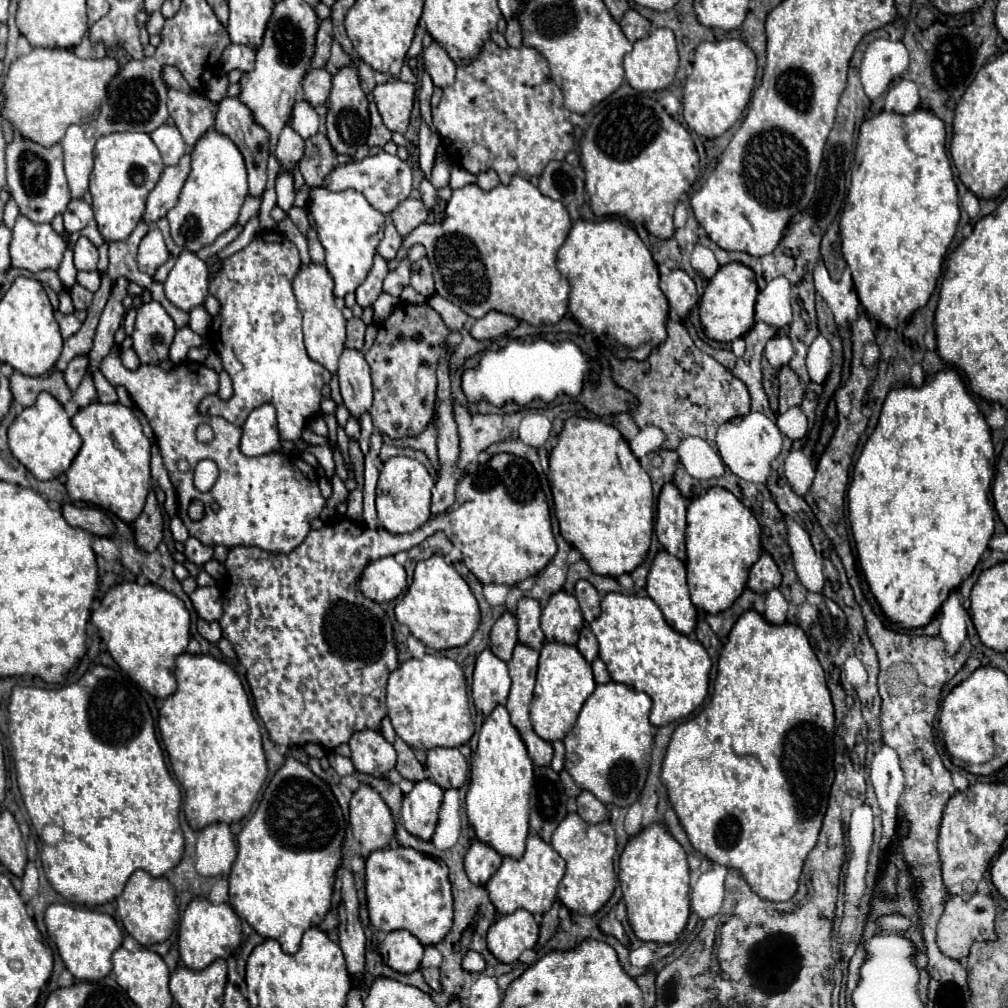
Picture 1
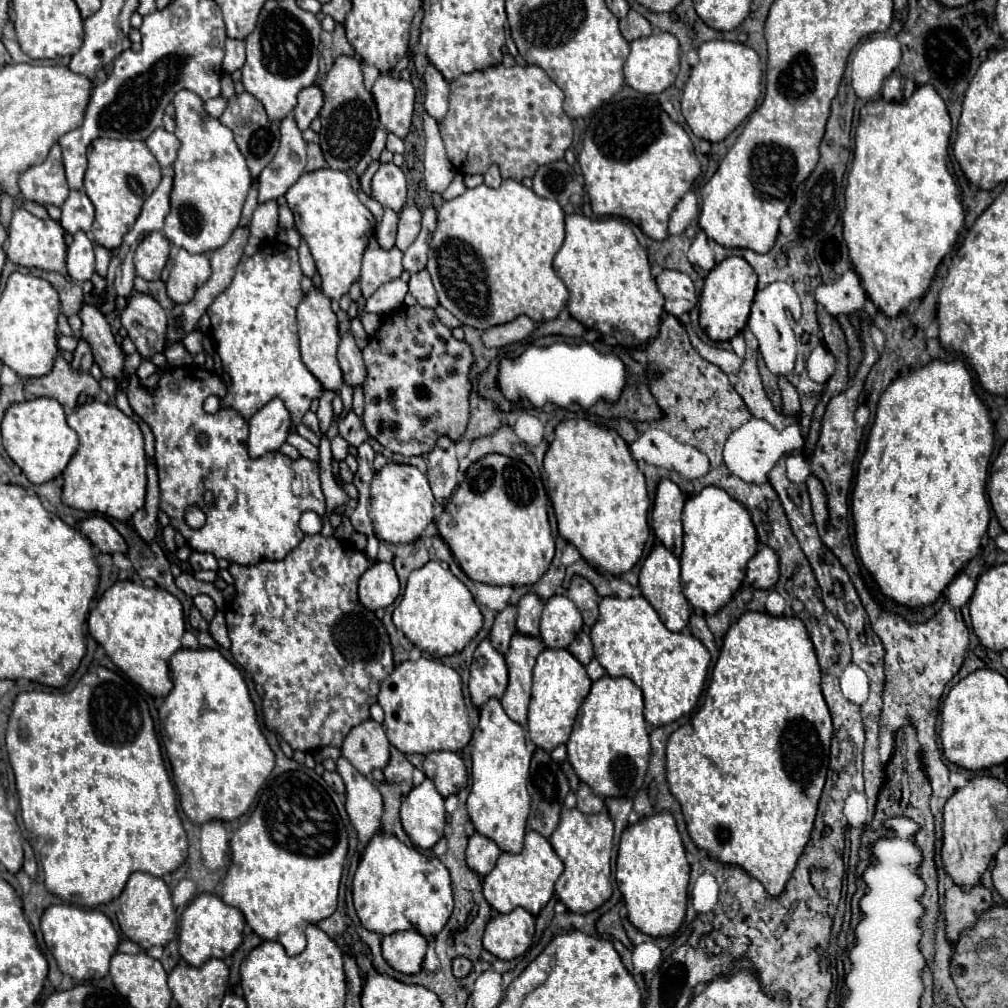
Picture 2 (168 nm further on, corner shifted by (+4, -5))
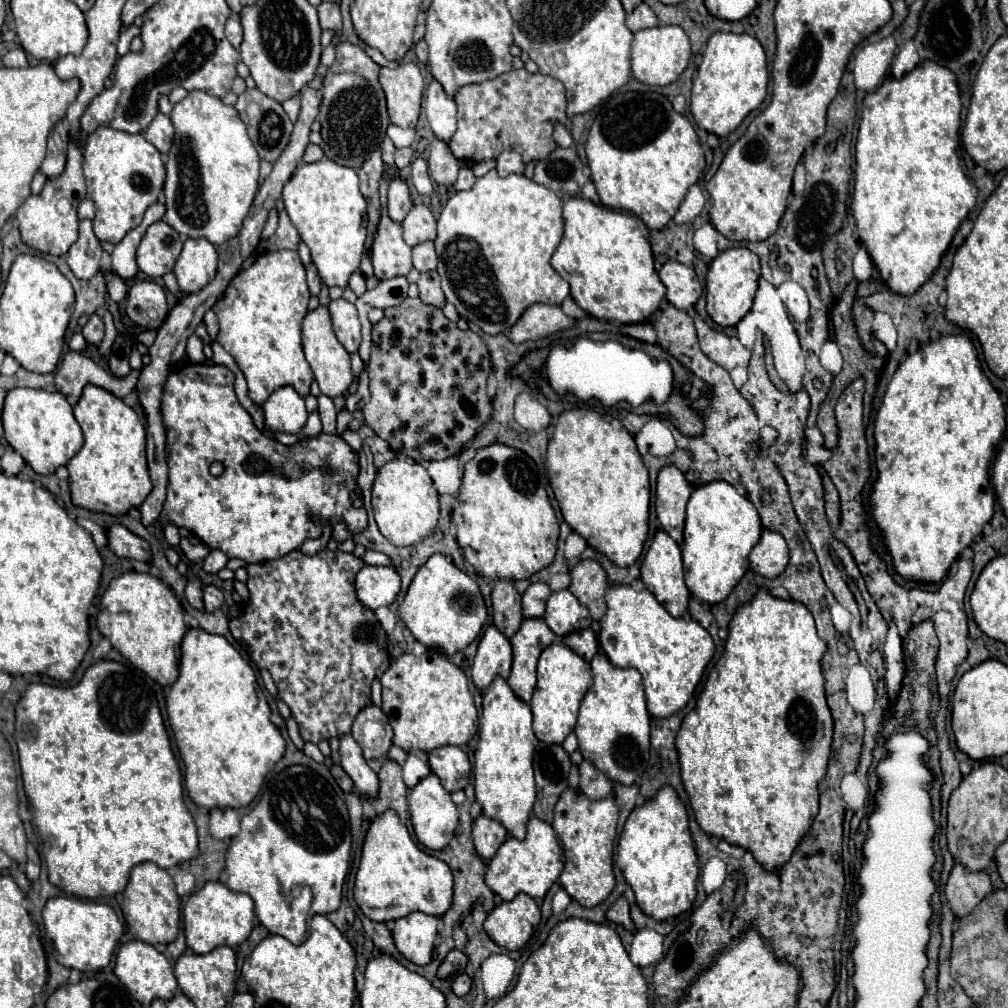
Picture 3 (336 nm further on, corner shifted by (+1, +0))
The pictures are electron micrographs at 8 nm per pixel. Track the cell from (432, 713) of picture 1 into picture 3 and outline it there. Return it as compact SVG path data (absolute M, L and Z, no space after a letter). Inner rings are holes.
M427 652L425 656L417 658L413 654L403 654L397 660L393 660L387 668L387 672L381 676L383 684L383 712L393 728L393 744L409 750L423 750L431 752L439 746L461 746L467 744L475 732L477 732L477 708L473 702L473 694L469 692L469 682L463 670L459 670L453 662L445 658L445 654L439 652Z

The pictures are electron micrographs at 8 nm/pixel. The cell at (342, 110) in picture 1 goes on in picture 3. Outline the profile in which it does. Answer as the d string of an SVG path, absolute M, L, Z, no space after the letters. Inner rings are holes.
M339 40L337 46L337 60L333 68L329 68L323 80L323 102L319 112L321 122L321 136L323 136L323 152L329 160L349 166L361 168L369 154L381 144L385 130L389 126L389 114L385 106L385 94L377 80L379 66L355 44L347 40Z

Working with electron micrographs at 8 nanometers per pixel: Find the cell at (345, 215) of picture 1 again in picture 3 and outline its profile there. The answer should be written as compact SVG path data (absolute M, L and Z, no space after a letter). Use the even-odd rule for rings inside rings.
M329 158L313 164L301 162L283 186L285 210L301 240L311 250L311 260L327 286L345 288L349 276L359 270L365 244L367 202L359 192L359 178L353 168L339 166Z

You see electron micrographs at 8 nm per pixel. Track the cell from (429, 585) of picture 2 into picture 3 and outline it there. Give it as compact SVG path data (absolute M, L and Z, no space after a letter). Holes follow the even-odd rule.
M433 554L417 570L407 596L399 606L399 616L421 644L445 656L453 656L455 652L465 650L479 636L487 610L477 582L461 572L447 556Z

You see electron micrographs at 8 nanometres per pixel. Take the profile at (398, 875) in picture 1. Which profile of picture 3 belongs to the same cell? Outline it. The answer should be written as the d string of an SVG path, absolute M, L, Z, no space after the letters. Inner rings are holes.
M383 812L383 816L375 816L367 830L353 894L361 912L373 922L397 920L415 910L443 916L451 908L453 876L445 862L425 854L411 840L407 826L395 812Z

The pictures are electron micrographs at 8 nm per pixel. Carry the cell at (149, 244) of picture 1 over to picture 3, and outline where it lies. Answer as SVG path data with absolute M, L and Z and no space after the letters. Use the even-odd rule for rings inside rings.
M163 220L151 224L137 248L137 266L151 278L165 276L173 270L183 248L183 238Z

